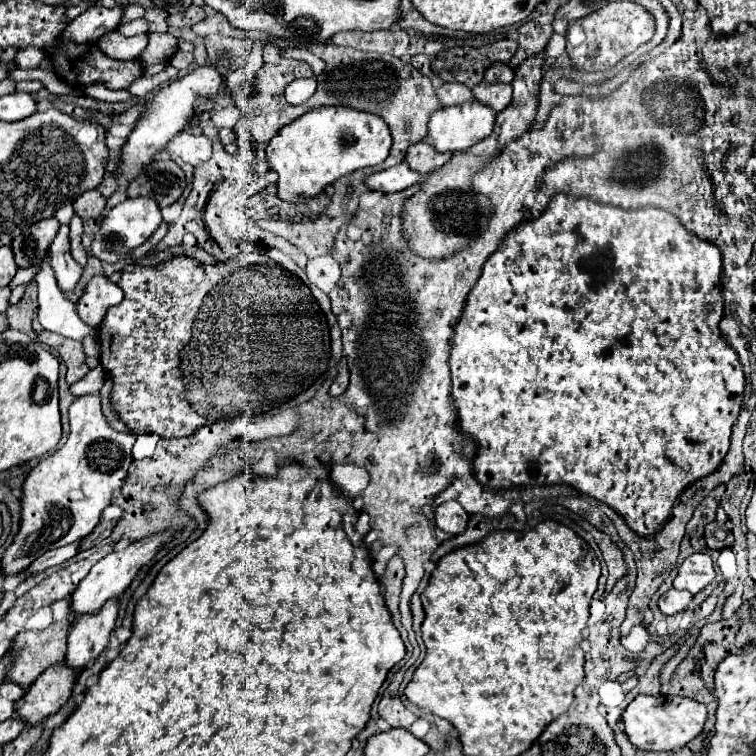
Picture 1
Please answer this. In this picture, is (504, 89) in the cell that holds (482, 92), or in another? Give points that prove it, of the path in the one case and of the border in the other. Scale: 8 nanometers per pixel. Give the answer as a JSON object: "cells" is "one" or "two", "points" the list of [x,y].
{"cells":"one","points":[[493,92]]}

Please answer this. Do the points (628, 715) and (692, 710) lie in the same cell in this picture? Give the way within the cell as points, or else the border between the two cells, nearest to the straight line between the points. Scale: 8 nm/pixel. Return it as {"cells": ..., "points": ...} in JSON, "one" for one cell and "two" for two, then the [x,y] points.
{"cells":"one","points":[[660,714]]}

